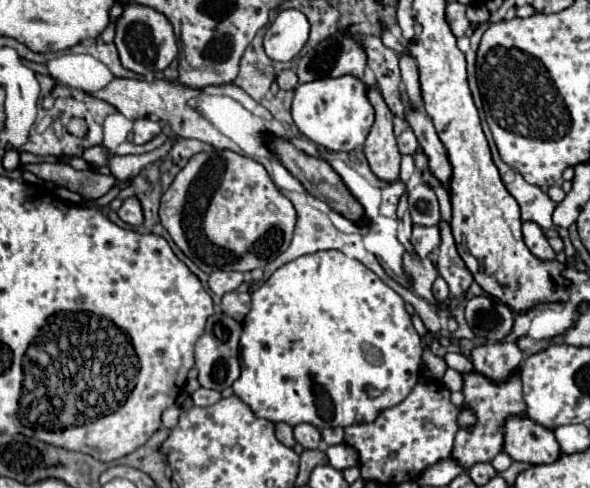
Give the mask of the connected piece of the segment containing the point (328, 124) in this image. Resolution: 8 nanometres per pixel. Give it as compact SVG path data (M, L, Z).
M350 75L340 79L316 79L312 83L298 85L292 101L292 119L300 133L304 133L316 145L330 151L352 151L362 147L374 123L374 107L364 93L366 85Z

